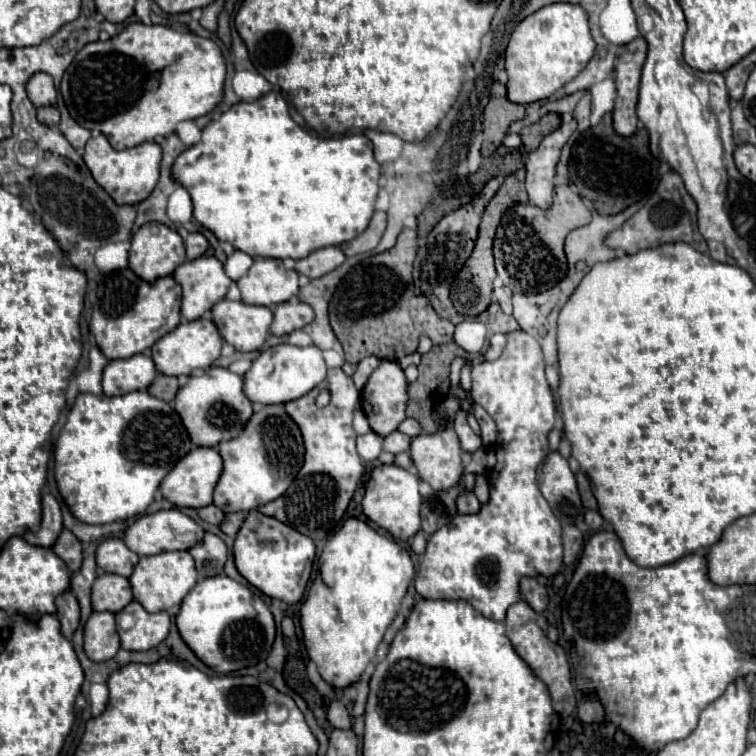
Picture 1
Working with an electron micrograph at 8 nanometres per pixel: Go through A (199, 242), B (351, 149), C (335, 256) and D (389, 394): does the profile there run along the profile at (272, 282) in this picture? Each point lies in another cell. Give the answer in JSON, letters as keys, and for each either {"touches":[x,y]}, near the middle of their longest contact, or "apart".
{"A":"apart","B":{"touches":[268,257]},"C":{"touches":[297,272]},"D":"apart"}

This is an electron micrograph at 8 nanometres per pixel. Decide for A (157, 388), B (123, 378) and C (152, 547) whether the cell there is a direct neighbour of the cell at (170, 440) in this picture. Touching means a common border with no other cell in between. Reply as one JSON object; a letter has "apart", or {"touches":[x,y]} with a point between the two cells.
{"A":{"touches":[158,397]},"B":{"touches":[124,393]},"C":{"touches":[136,517]}}

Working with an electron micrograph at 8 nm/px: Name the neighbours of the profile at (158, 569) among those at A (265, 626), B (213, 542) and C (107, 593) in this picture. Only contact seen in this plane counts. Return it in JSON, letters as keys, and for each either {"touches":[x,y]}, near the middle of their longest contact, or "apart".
{"A":{"touches":[188,591]},"B":{"touches":[194,564]},"C":{"touches":[131,588]}}

